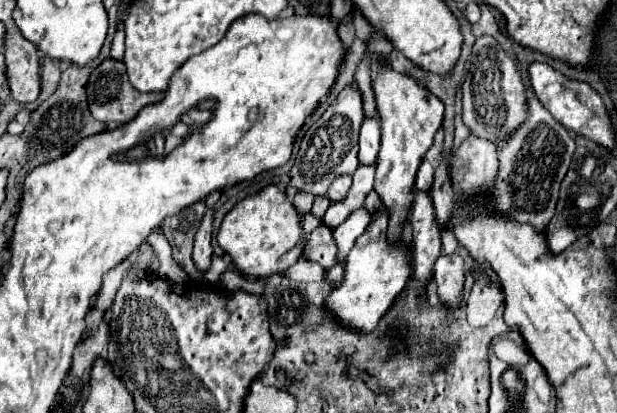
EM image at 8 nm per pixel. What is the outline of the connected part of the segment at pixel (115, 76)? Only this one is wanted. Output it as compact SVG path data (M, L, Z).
M112 58L104 60L92 72L92 76L88 80L88 86L86 86L86 92L88 92L88 102L90 102L92 116L100 122L118 122L118 124L130 122L144 106L162 100L162 94L140 94L138 90L134 90L128 82L124 62L118 62L118 60L112 60Z

